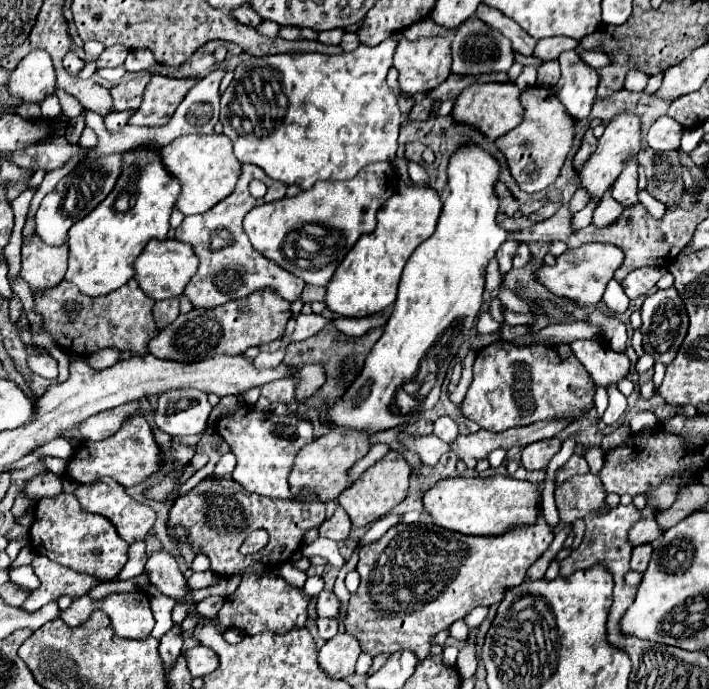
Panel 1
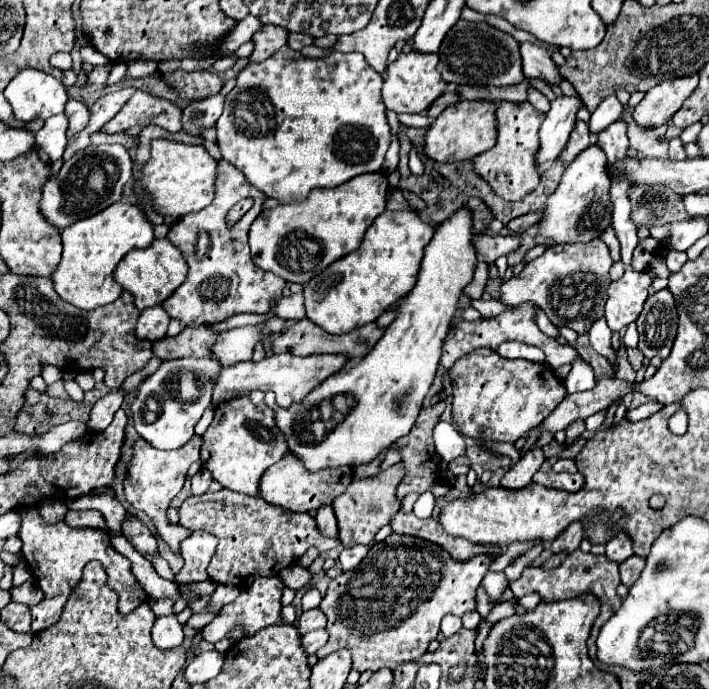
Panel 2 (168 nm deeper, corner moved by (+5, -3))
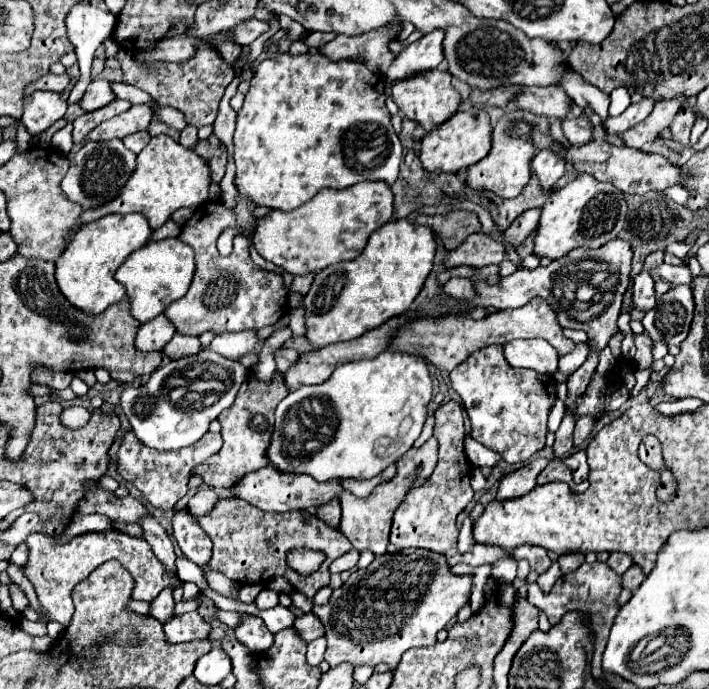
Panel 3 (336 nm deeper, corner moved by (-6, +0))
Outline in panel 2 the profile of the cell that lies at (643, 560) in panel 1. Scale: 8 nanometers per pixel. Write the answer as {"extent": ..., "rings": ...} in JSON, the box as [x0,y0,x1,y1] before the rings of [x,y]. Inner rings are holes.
{"extent":[619,556,645,586],"rings":[[[631,556],[627,558],[623,564],[619,564],[619,574],[621,574],[621,584],[625,586],[631,586],[639,574],[643,572],[645,568],[645,560],[643,558],[637,558],[637,556]]]}

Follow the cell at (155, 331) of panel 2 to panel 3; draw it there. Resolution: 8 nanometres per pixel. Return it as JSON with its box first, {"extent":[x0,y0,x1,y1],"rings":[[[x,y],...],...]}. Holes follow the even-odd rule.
{"extent":[136,313,176,351],"rings":[[[160,313],[158,317],[140,327],[136,335],[136,347],[142,351],[162,351],[174,333],[176,329],[172,321],[164,313]]]}

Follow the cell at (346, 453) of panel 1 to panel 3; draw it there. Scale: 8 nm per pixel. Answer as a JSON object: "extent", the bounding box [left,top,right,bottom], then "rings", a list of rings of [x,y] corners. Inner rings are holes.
{"extent":[232,465,342,511],"rings":[[[266,465],[264,469],[258,469],[256,473],[248,473],[236,489],[232,489],[234,495],[242,497],[250,505],[256,505],[262,511],[294,511],[294,509],[316,509],[330,499],[338,497],[342,493],[342,479],[332,481],[316,481],[314,477],[306,473],[286,473],[276,469],[274,465]]]}

